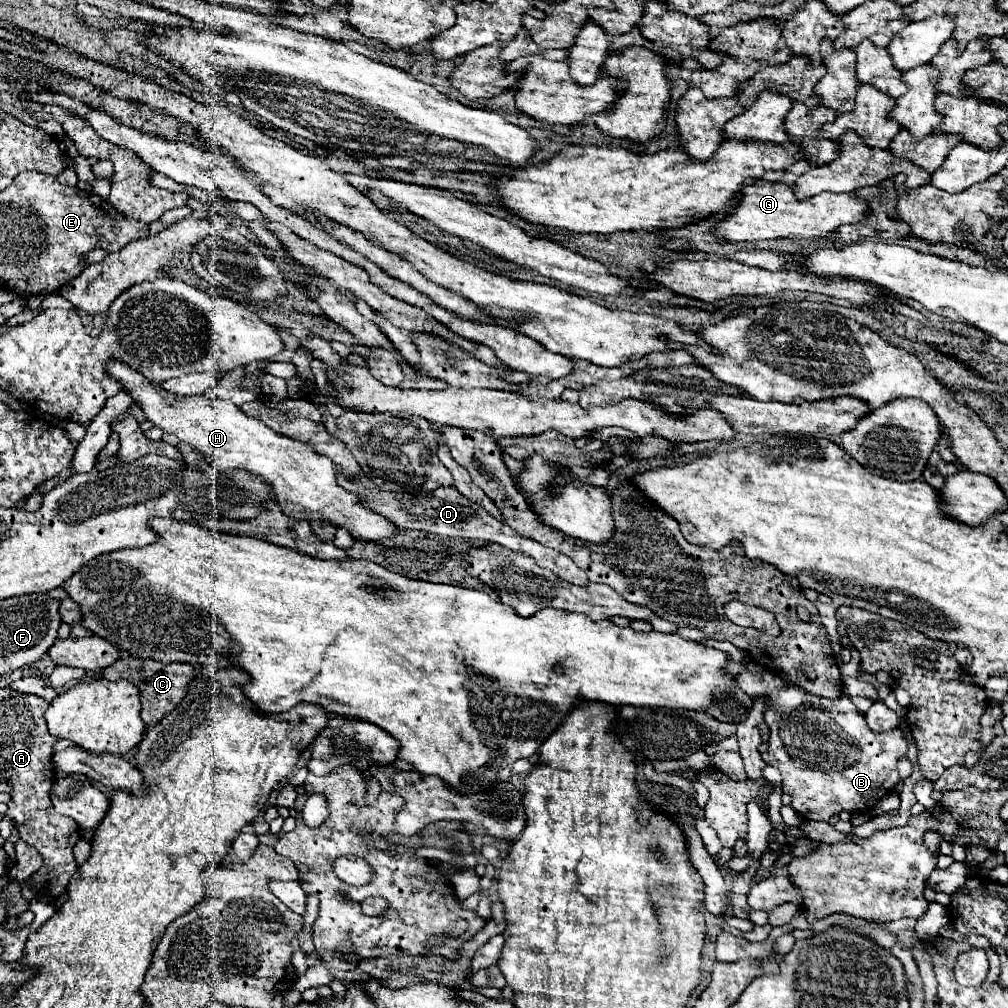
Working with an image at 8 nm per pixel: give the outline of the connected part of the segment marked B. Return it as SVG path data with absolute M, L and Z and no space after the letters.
M743 669L735 679L751 699L761 699L767 695L765 723L771 731L771 737L769 737L769 751L763 753L763 761L781 771L783 793L793 797L791 807L803 819L829 821L829 817L841 811L847 811L847 813L871 811L877 799L893 791L893 787L899 783L897 763L907 757L907 741L901 729L893 729L885 733L871 731L863 715L855 709L855 705L849 701L847 695L841 695L839 699L809 695L795 685L787 685L779 675L773 675L773 673L755 675L747 669Z

